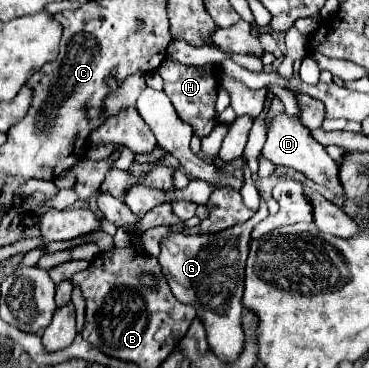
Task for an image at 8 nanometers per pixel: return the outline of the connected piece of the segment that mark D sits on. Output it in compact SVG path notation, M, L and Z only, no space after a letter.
M280 113L274 119L274 123L272 123L270 131L268 131L268 139L264 143L264 149L262 149L262 157L272 161L274 165L292 167L292 169L304 173L314 183L326 185L334 193L334 197L344 199L344 189L342 189L342 185L338 181L338 165L336 165L336 161L326 153L326 149L318 141L314 141L310 137L310 131L300 121L296 121L294 117L290 119L286 113Z

